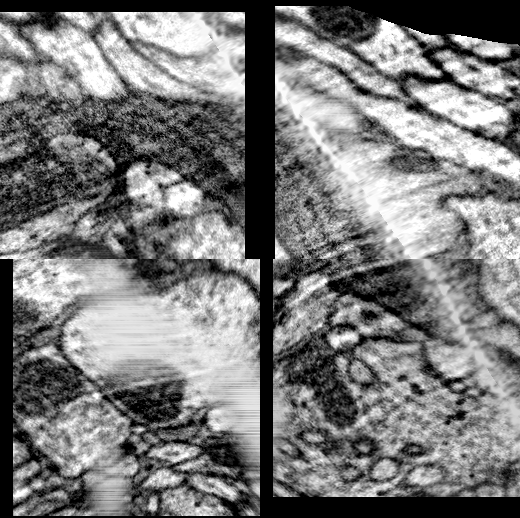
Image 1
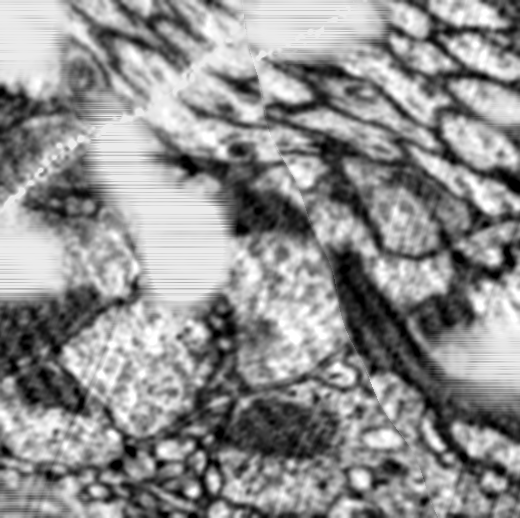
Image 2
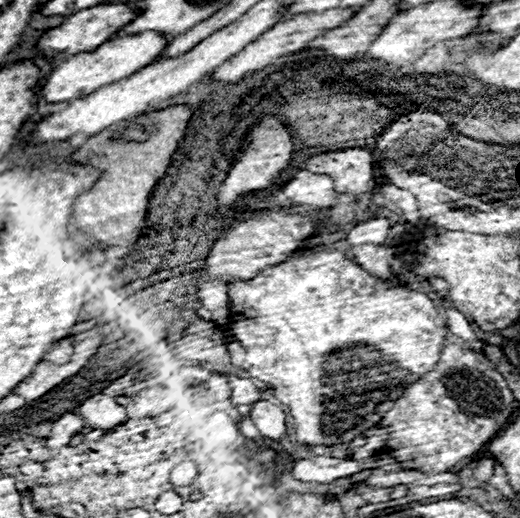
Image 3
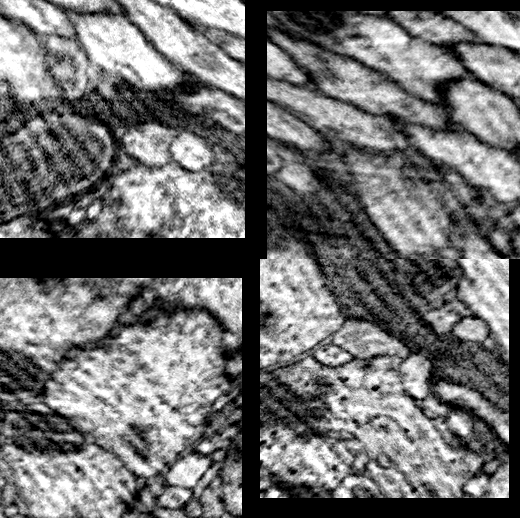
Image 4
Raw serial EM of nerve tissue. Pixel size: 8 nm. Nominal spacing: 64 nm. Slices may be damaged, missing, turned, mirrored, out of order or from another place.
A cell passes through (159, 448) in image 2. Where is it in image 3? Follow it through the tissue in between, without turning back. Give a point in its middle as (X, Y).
(272, 420)

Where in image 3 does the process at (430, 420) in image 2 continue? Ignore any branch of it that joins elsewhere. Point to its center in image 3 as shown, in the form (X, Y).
(101, 412)

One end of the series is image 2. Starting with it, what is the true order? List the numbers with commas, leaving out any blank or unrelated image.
2, 4, 1, 3

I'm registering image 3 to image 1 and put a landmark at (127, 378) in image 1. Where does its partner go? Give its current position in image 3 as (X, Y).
(380, 373)

